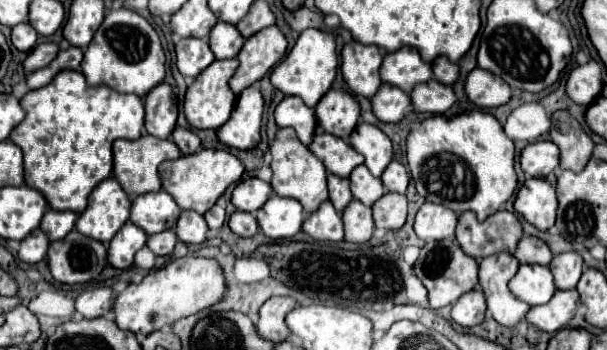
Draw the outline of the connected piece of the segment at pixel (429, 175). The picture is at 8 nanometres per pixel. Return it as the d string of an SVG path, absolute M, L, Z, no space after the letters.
M480 109L456 115L452 119L444 115L434 115L416 125L406 141L406 159L410 175L416 183L416 191L430 203L444 205L456 213L474 211L478 221L484 221L492 213L496 213L514 193L516 189L516 171L514 171L514 143L506 137L502 125Z

